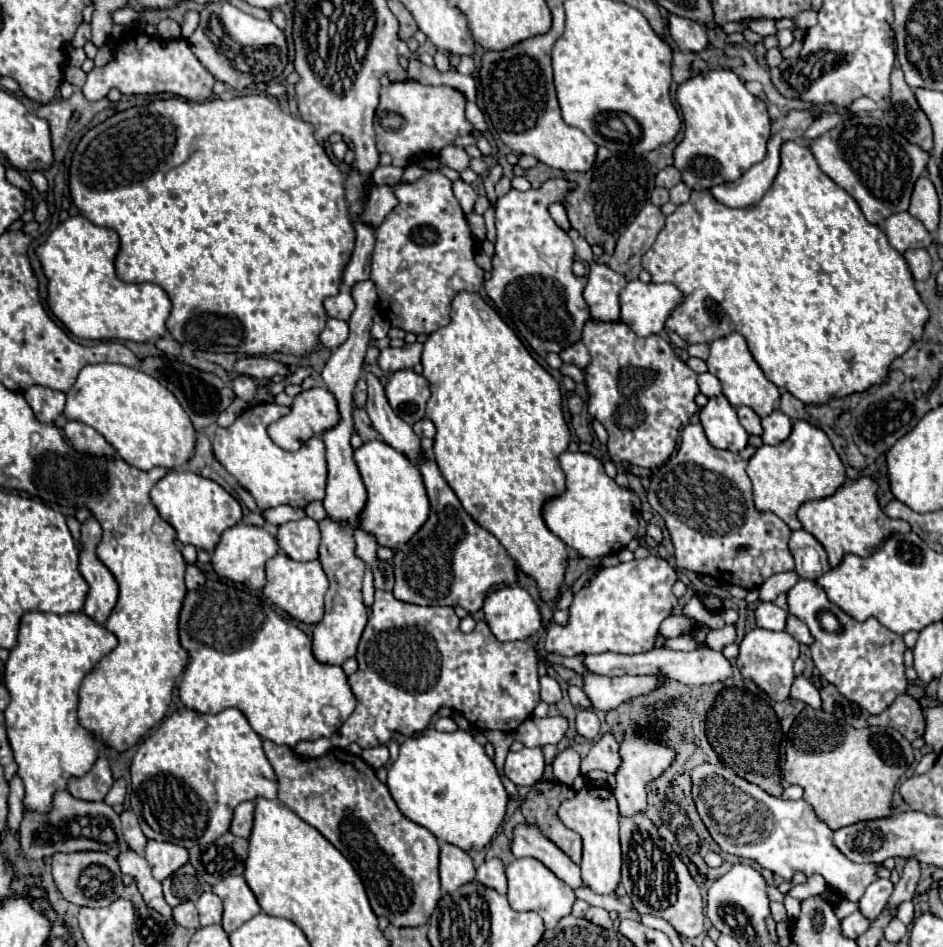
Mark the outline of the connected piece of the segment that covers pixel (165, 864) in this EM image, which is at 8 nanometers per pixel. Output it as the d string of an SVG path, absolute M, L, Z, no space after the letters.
M148 841L148 845L146 845L146 861L152 867L154 879L164 881L178 867L182 867L188 861L188 851L184 847L174 845L174 843Z

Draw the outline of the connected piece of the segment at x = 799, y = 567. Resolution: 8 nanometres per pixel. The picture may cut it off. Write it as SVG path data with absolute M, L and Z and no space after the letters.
M792 531L788 547L794 558L796 573L802 579L816 579L830 569L824 547L808 531Z

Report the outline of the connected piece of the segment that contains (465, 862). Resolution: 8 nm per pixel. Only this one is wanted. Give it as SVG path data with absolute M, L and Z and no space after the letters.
M442 843L440 845L440 879L442 879L442 891L450 893L458 887L470 883L474 879L474 865L466 851Z

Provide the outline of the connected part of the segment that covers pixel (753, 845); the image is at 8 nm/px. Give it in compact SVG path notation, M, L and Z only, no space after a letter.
M702 763L692 769L690 777L698 815L712 839L720 845L722 853L756 861L784 879L792 879L796 871L802 871L808 877L818 873L826 879L828 887L846 901L858 901L862 891L878 879L876 871L880 865L858 865L846 859L832 841L834 831L816 817L806 801L784 801L772 797L758 785L738 777L722 763Z

